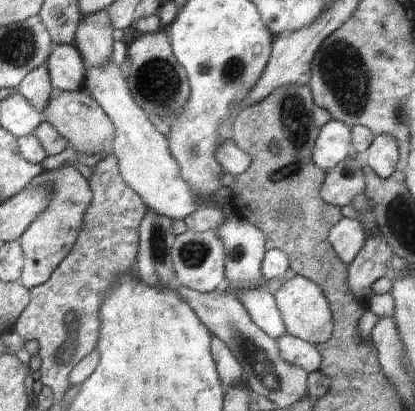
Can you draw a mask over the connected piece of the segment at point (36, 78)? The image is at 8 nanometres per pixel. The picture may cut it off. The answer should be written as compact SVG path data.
M43 63L35 68L22 80L17 90L23 94L37 109L43 113L50 103L50 99L56 93L53 82L50 80L49 66Z

